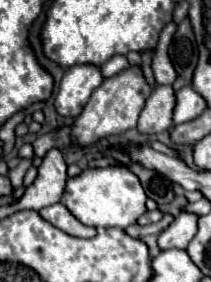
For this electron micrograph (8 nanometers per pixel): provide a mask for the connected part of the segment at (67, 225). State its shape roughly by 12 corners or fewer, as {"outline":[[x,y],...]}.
{"outline":[[62,203],[40,209],[40,215],[68,235],[94,237]]}

